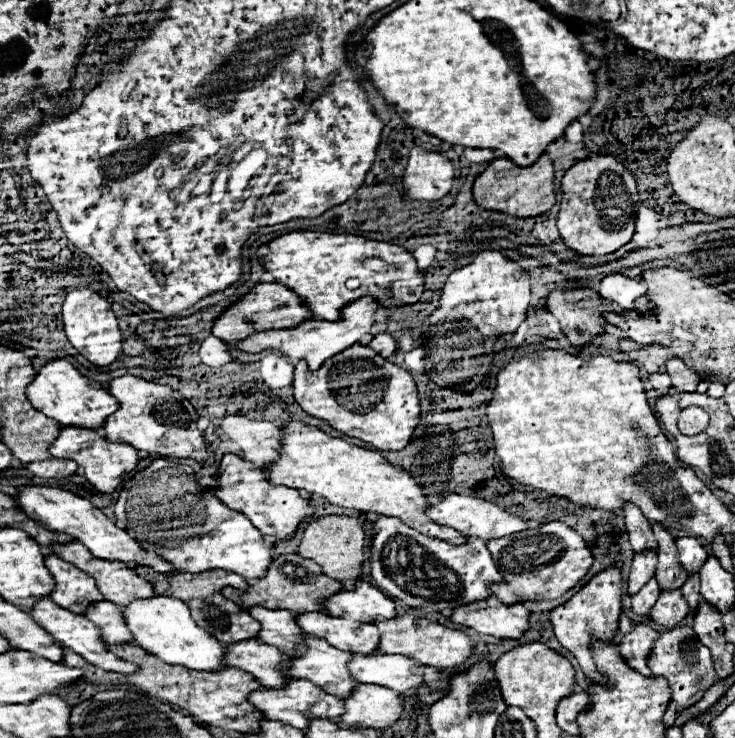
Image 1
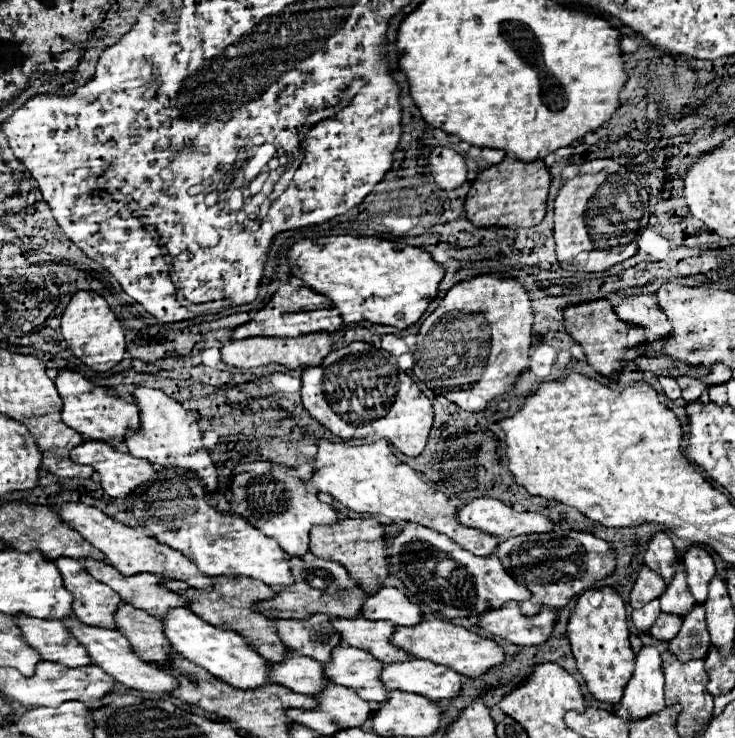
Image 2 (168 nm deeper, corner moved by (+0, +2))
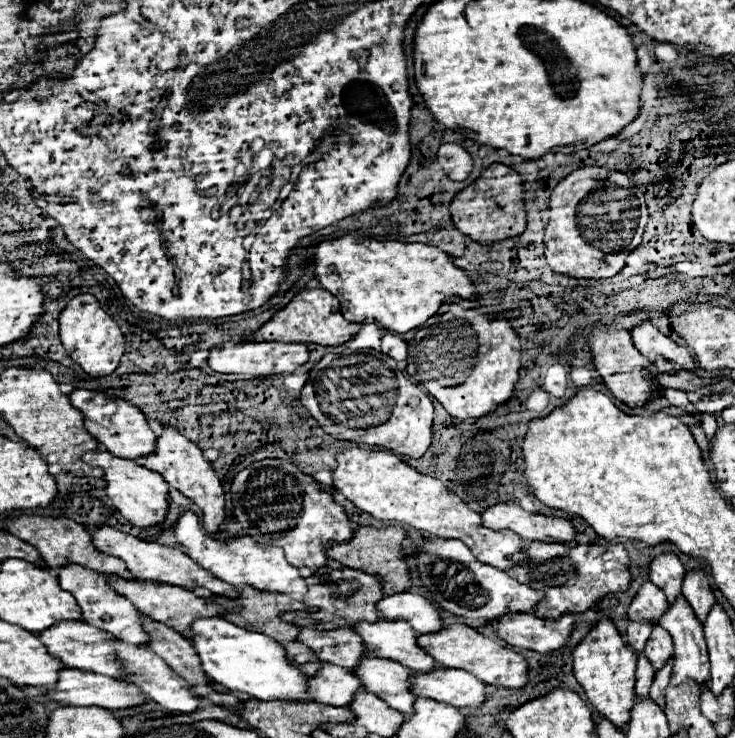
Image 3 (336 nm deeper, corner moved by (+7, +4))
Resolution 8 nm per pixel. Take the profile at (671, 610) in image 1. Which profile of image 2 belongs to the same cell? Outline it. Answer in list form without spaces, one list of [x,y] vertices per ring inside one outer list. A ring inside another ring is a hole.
[[[660,614],[658,620],[652,624],[650,628],[650,634],[656,638],[656,640],[672,640],[678,630],[682,626],[682,618],[678,614]]]

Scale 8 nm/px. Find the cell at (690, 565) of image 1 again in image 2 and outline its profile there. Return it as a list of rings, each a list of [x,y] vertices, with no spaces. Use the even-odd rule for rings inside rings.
[[[690,546],[684,554],[684,566],[688,574],[688,586],[698,602],[708,596],[708,582],[716,574],[712,556],[702,546]]]

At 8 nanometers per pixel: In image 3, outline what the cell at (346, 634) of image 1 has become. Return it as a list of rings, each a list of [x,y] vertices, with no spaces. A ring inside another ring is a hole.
[[[365,622],[353,628],[365,640],[369,656],[391,658],[415,672],[431,672],[437,668],[433,656],[429,656],[417,644],[417,632],[407,622]]]

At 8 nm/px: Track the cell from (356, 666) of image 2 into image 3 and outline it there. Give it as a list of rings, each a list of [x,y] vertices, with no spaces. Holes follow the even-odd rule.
[[[365,656],[355,668],[357,676],[361,676],[361,682],[365,684],[365,690],[381,696],[389,706],[403,714],[413,714],[413,704],[417,696],[411,694],[409,678],[415,674],[413,670],[397,664],[395,660],[385,658],[369,658]]]

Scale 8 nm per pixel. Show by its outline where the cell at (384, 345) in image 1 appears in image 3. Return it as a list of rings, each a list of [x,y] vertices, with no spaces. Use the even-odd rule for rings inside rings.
[[[391,332],[385,334],[381,348],[383,348],[383,354],[391,356],[393,360],[405,360],[407,358],[407,342],[397,334],[391,334]]]

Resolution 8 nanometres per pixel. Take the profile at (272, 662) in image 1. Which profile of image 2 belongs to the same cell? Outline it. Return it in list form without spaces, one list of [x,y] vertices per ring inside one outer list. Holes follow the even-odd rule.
[[[292,650],[284,654],[284,662],[276,662],[268,666],[268,676],[274,682],[306,696],[318,694],[328,684],[320,662],[308,656],[298,656]]]

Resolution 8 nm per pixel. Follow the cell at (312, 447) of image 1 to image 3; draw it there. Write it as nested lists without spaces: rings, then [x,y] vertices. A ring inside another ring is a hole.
[[[349,448],[337,456],[337,468],[333,470],[335,476],[335,490],[345,494],[359,510],[371,514],[377,520],[395,520],[413,528],[419,528],[423,532],[429,532],[435,538],[457,538],[469,546],[469,550],[477,556],[479,562],[495,566],[499,570],[509,570],[513,566],[527,564],[527,554],[523,552],[523,540],[511,530],[491,530],[483,526],[483,520],[479,512],[471,510],[455,492],[451,492],[441,480],[433,476],[425,476],[405,464],[399,456],[385,452],[385,450],[365,450],[365,448]]]

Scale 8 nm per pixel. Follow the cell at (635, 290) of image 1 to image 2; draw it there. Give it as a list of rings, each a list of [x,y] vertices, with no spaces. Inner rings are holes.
[[[648,294],[624,296],[622,302],[614,306],[614,310],[624,322],[646,326],[650,330],[650,340],[664,338],[672,332],[672,326],[654,296]]]

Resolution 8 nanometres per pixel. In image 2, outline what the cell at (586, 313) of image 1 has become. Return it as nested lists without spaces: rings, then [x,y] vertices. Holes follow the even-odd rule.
[[[598,298],[582,304],[572,304],[562,310],[566,332],[582,346],[588,364],[602,376],[616,376],[622,362],[628,358],[628,348],[648,342],[650,332],[642,326],[628,324],[616,316],[610,298]]]

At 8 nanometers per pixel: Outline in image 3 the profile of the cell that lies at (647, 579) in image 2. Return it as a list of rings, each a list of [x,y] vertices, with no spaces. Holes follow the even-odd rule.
[[[645,582],[629,606],[629,620],[657,624],[667,608],[669,604],[665,596],[661,596],[661,590],[655,584]]]

